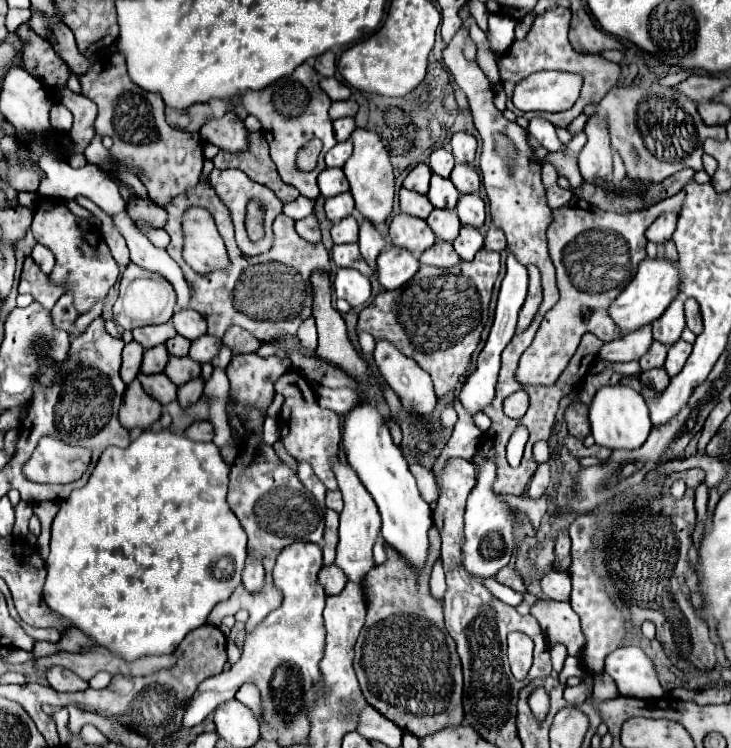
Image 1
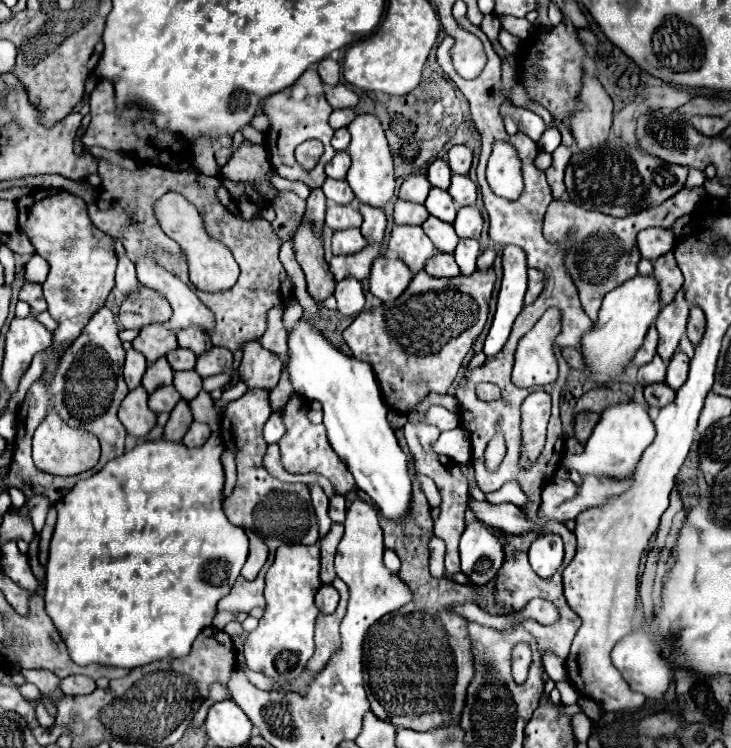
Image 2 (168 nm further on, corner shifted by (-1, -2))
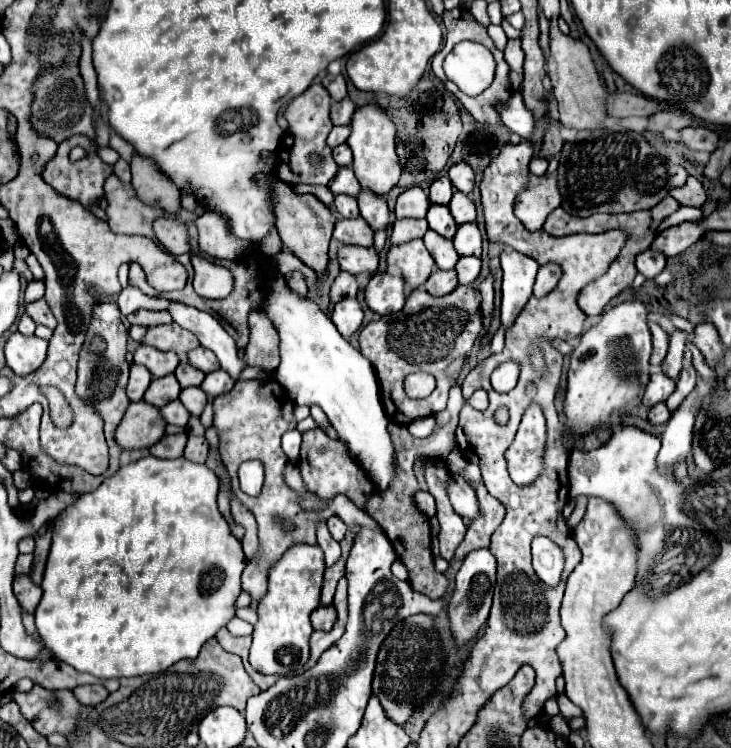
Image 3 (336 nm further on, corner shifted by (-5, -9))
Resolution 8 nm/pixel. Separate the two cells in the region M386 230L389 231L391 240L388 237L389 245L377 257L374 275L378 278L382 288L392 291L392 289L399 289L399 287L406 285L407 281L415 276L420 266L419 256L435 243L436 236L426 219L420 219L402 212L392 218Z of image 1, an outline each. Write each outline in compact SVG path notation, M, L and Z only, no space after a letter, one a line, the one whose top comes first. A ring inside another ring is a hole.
M401 212L395 215L386 230L391 235L391 240L388 237L389 243L396 247L404 247L416 258L419 258L436 241L435 233L426 219L407 215L407 213Z
M389 243L377 257L374 275L382 288L392 291L406 285L415 276L419 266L418 258L411 251Z

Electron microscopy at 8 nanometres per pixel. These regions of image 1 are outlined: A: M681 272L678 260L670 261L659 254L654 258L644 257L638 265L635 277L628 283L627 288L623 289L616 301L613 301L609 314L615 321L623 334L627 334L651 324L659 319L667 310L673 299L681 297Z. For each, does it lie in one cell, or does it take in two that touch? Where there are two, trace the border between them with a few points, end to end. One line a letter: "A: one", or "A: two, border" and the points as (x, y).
A: one

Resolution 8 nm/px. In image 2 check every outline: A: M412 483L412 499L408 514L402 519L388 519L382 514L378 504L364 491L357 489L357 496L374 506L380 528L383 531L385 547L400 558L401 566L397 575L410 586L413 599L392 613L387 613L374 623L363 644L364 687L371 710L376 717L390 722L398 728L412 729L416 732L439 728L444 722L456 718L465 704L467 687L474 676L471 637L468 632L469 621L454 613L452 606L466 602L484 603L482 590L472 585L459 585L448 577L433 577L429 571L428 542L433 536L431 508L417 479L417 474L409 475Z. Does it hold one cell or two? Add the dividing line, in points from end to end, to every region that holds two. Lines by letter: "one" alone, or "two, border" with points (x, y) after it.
A: one

